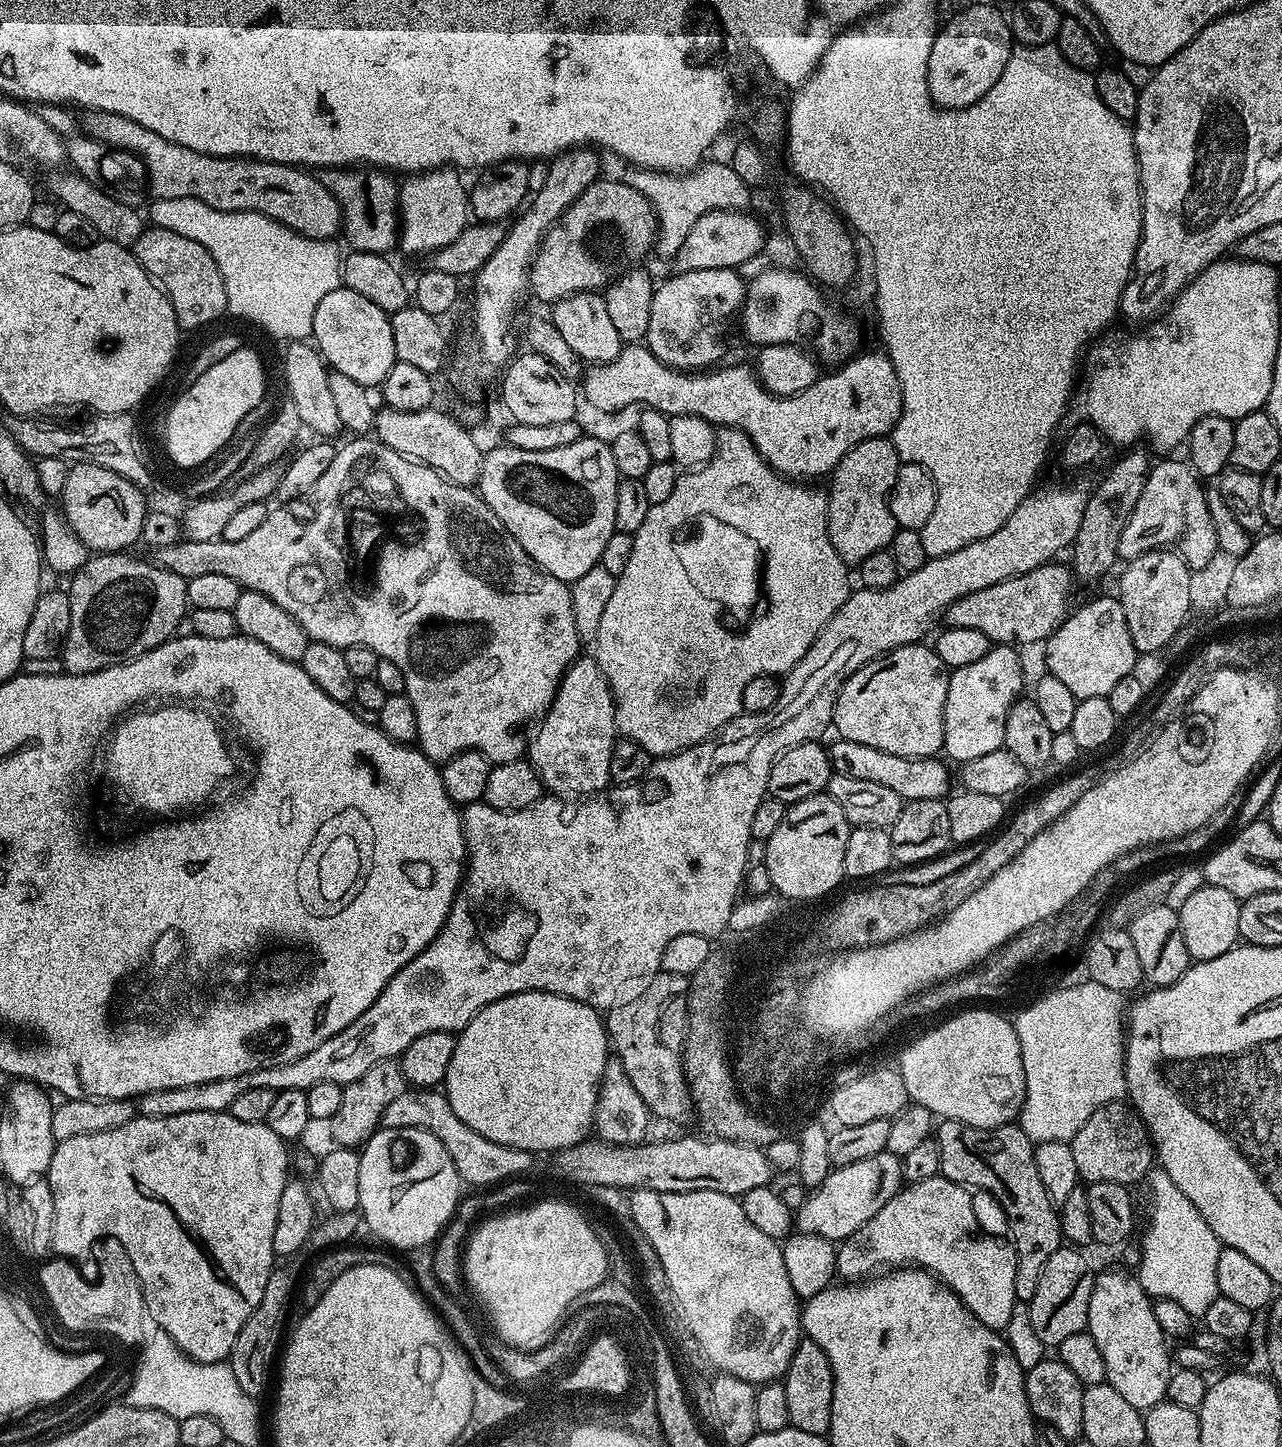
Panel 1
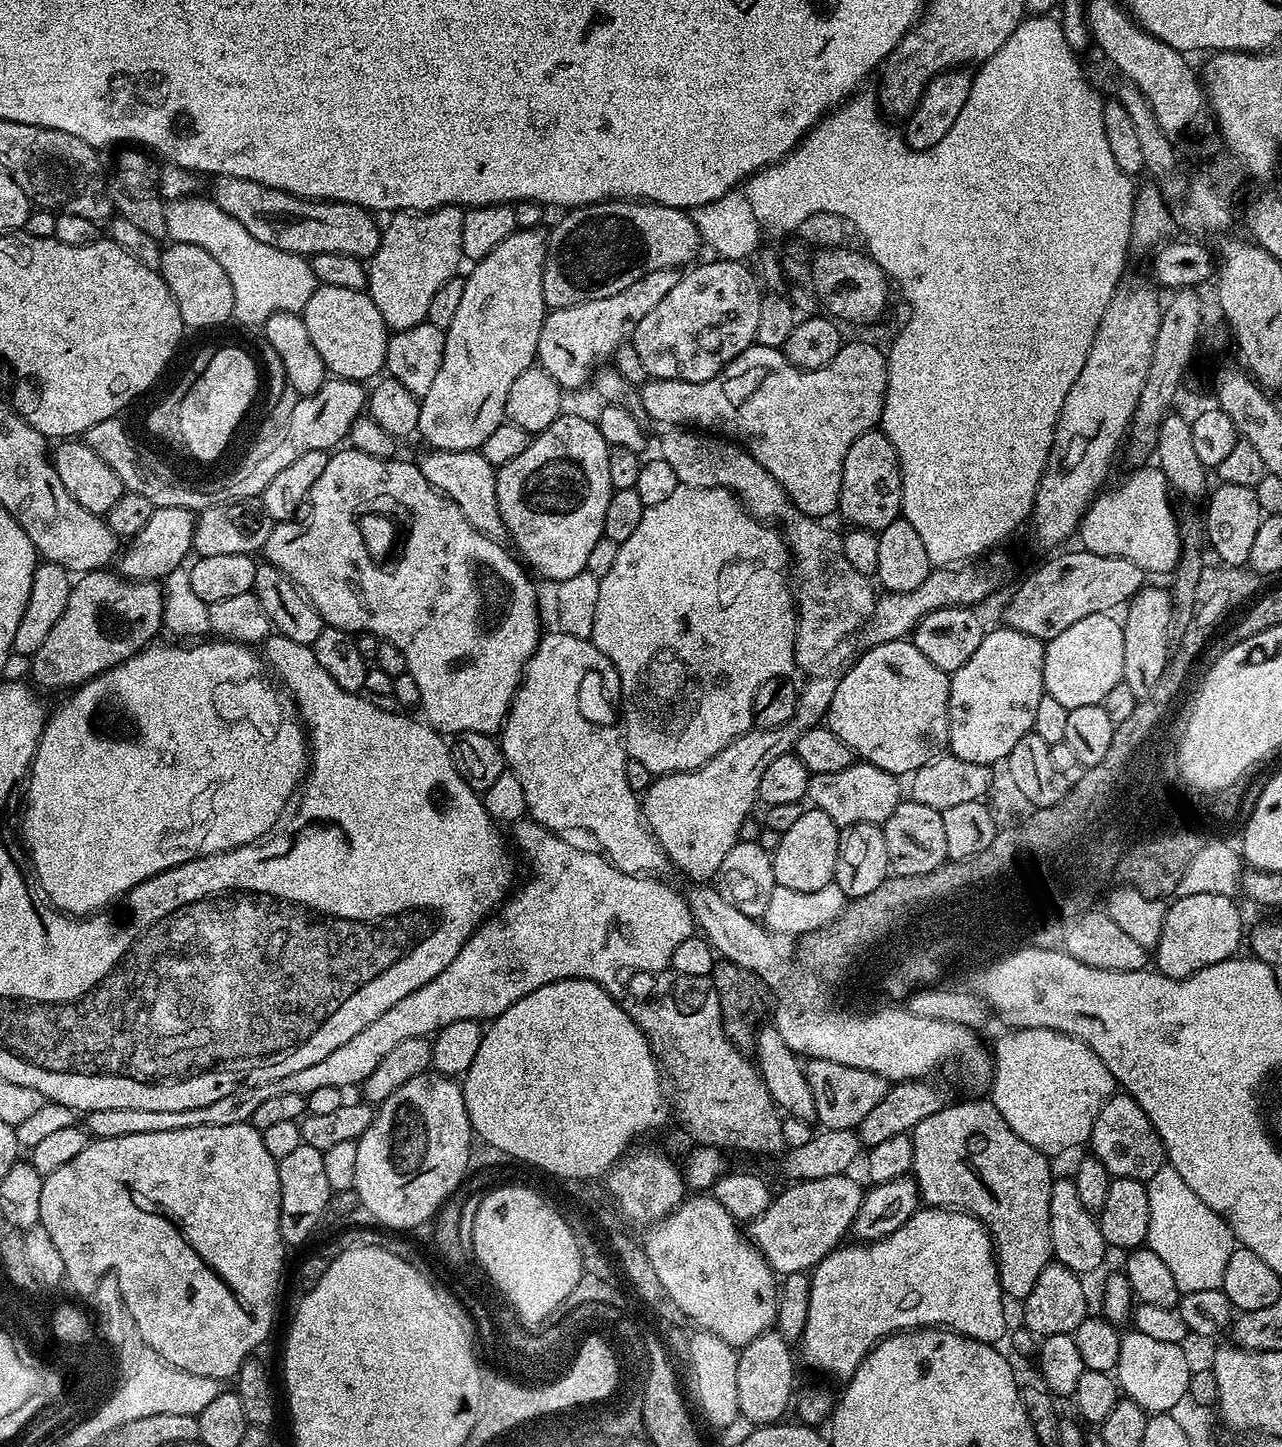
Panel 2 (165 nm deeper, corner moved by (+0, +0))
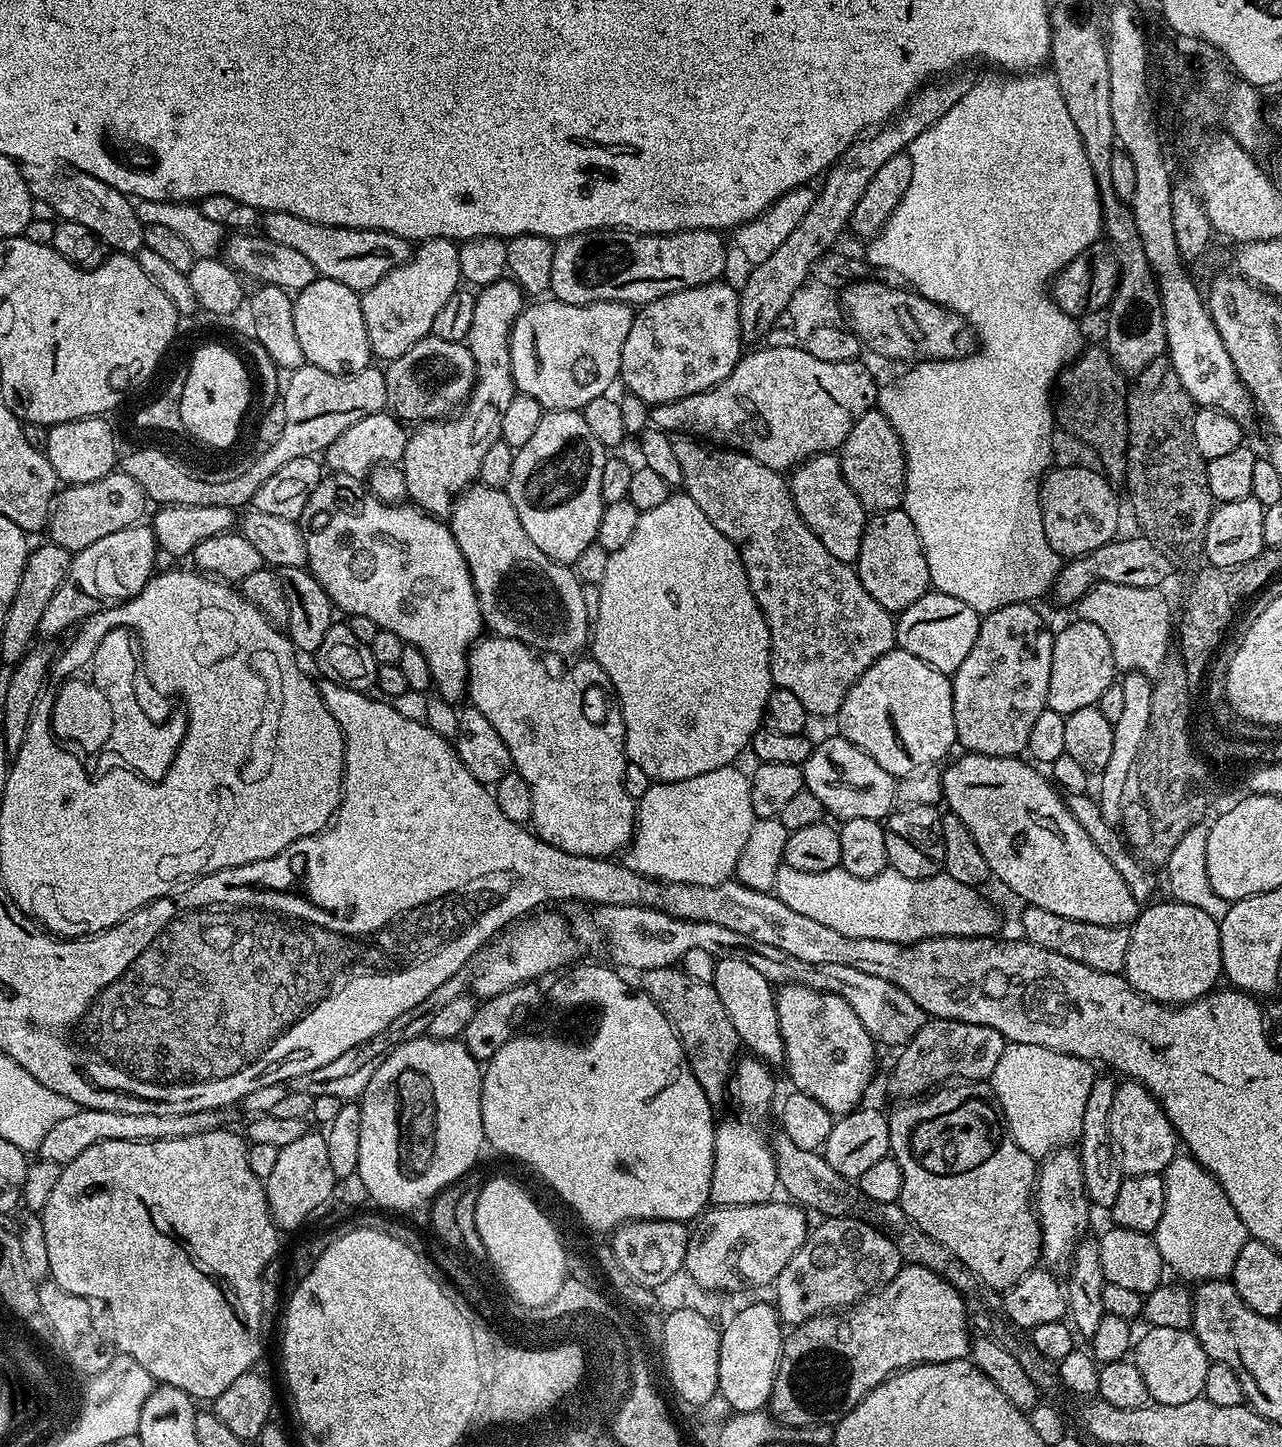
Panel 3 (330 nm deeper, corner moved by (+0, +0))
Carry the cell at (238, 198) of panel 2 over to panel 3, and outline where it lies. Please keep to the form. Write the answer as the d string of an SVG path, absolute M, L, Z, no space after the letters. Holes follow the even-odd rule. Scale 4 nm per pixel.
M285 212L263 213L262 232L274 242L282 242L282 246L299 250L309 262L314 262L317 277L342 282L342 286L350 286L350 290L359 293L382 282L382 278L390 274L390 270L405 264L414 251L409 241L393 232L326 226L322 222L310 222L306 218L298 218L298 214Z

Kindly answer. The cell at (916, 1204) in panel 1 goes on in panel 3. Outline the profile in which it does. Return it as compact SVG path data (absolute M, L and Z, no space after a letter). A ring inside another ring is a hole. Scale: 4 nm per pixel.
M905 1263L893 1280L859 1304L810 1318L785 1335L770 1411L790 1426L834 1426L894 1373L915 1364L965 1359L973 1341L968 1332L968 1311L958 1290L921 1264Z

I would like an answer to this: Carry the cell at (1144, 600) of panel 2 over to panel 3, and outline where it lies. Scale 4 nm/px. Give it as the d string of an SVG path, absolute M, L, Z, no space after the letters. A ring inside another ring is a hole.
M1125 671L1119 681L1124 695L1124 708L1122 718L1112 724L1114 730L1114 750L1110 754L1110 762L1106 762L1104 771L1099 773L1100 796L1098 803L1102 814L1108 823L1116 826L1120 823L1120 804L1122 790L1126 787L1126 777L1136 764L1138 754L1142 750L1142 742L1146 738L1146 730L1150 726L1150 694L1152 693L1152 680L1141 672Z

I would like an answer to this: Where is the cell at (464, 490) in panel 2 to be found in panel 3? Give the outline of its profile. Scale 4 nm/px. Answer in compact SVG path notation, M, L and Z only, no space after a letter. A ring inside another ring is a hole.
M479 482L469 484L452 503L450 527L458 542L458 550L462 550L462 558L468 563L489 633L522 642L540 654L553 652L556 656L576 658L583 653L580 652L583 648L585 651L589 647L590 614L586 610L584 585L569 565L546 558L546 554L534 546L530 534L522 530L518 510L514 510L514 502L505 489L491 488Z

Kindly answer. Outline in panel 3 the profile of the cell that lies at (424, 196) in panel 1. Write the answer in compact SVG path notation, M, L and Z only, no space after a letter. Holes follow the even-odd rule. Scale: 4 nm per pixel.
M434 238L417 243L405 264L390 270L382 282L360 293L362 318L366 318L366 334L373 357L381 362L393 360L429 335L438 310L442 310L450 294L454 294L461 284L457 241Z

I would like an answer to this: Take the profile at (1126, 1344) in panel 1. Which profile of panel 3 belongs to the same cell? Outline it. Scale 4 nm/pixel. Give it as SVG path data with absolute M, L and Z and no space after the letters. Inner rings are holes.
M1186 1328L1147 1329L1144 1337L1134 1344L1134 1362L1146 1381L1149 1397L1157 1404L1179 1406L1181 1402L1201 1399L1209 1358L1202 1350L1198 1338Z

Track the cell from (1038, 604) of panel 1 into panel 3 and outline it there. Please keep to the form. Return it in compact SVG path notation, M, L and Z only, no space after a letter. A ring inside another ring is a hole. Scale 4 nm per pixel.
M1135 535L1129 540L1123 538L1111 540L1106 546L1098 546L1098 550L1086 556L1069 559L1056 576L1054 597L1056 596L1057 602L1076 606L1097 581L1148 588L1160 588L1166 585L1164 583L1172 572L1172 560L1168 557L1171 555L1147 536Z

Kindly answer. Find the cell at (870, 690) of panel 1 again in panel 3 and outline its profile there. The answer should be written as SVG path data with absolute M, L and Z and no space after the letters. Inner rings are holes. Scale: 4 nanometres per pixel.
M895 647L891 652L882 654L870 670L866 670L856 679L854 686L844 696L840 711L834 717L839 735L845 736L851 744L861 748L882 770L894 777L902 777L919 768L939 765L940 759L957 743L954 726L954 698L952 682L947 672L934 670L922 658L906 654L906 650Z

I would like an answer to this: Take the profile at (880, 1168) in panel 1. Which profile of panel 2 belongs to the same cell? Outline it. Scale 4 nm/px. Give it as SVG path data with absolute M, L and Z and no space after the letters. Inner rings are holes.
M845 1174L842 1176L831 1176L830 1178L818 1178L817 1180L802 1180L799 1182L789 1183L787 1185L789 1188L786 1189L781 1196L779 1193L779 1195L773 1199L772 1205L770 1205L770 1207L767 1208L767 1210L765 1210L764 1213L757 1218L757 1220L753 1220L747 1225L747 1235L750 1237L752 1243L756 1245L756 1249L764 1255L764 1261L772 1267L773 1273L779 1274L781 1277L785 1277L790 1274L794 1274L795 1272L808 1272L809 1270L815 1268L819 1260L826 1258L837 1248L841 1241L845 1239L845 1237L843 1238L844 1235L846 1237L849 1235L854 1218L858 1214L858 1206L862 1206L865 1194L865 1189L863 1187L860 1188L859 1182L856 1180L851 1180L850 1177L851 1175Z

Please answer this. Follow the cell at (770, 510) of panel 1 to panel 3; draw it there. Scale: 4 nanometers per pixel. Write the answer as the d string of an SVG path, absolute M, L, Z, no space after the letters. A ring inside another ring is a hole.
M670 494L666 502L662 502L656 509L640 513L638 526L634 526L634 534L626 541L626 546L622 546L622 550L609 552L606 574L598 587L600 601L598 610L594 613L594 627L590 632L590 656L598 662L598 666L602 666L602 670L606 670L608 684L620 699L618 707L624 719L624 750L627 759L642 766L649 781L662 784L686 778L698 778L698 774L718 770L727 764L736 764L739 761L740 751L743 748L745 751L751 745L752 735L759 732L765 723L766 702L774 687L770 674L772 657L770 630L750 590L750 582L746 578L739 548L730 542L730 538L726 538L726 534L722 534L722 530L718 530L710 522L710 518L706 518L706 514L702 514L694 498L686 494Z

